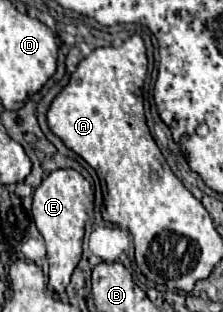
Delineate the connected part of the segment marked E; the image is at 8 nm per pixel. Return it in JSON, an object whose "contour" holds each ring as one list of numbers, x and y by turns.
{"contour":[[55,170,41,182,41,186,34,191,32,197,31,215,47,244,47,287,55,290,57,294,65,294,69,278,81,260,87,210,93,202,92,185,77,170]]}

